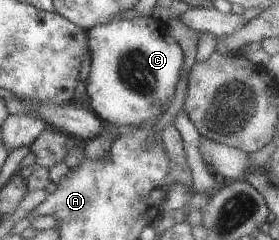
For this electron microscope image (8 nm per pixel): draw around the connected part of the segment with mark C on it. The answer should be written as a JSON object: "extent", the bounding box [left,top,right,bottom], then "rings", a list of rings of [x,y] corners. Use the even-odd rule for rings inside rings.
{"extent":[85,16,184,126],"rings":[[[150,16],[114,19],[85,32],[90,56],[85,91],[89,109],[113,126],[156,124],[174,95],[184,55],[164,25]]]}

